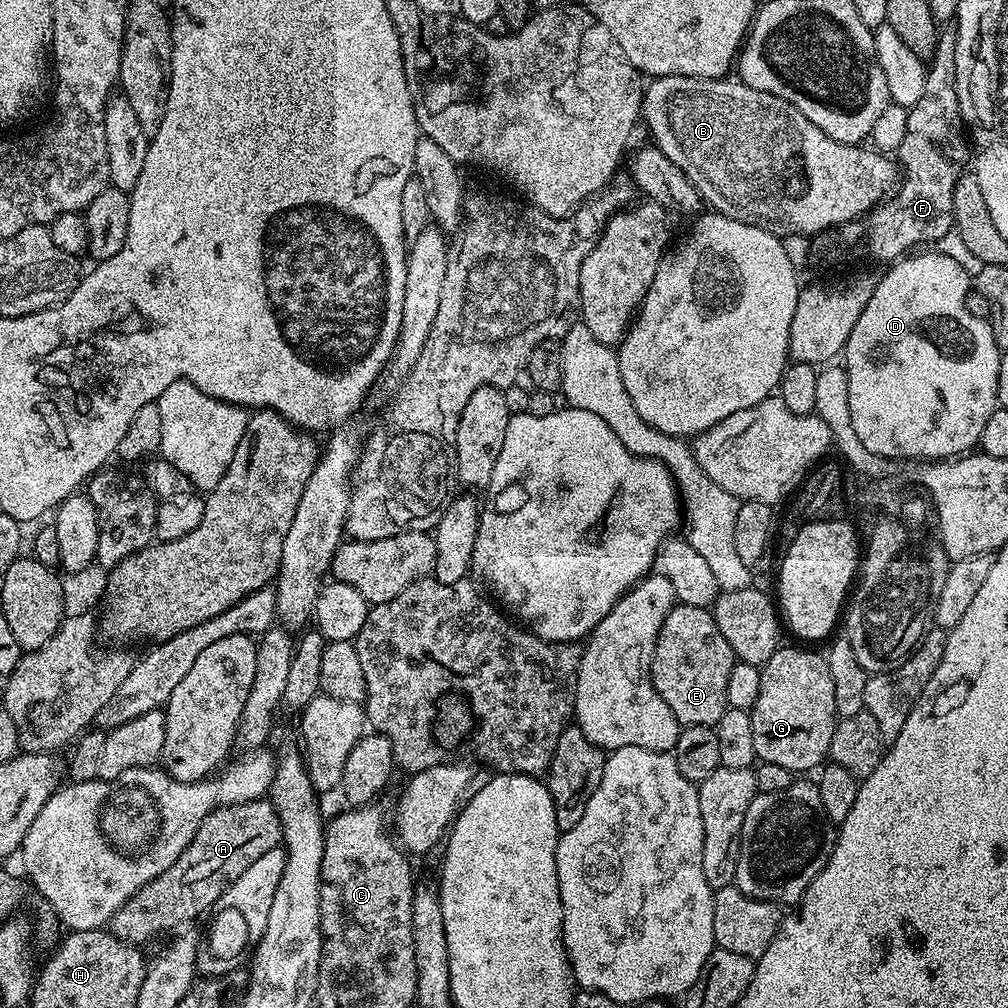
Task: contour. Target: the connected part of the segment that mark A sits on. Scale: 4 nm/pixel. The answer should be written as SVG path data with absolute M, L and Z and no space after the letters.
M261 798L245 804L231 804L225 808L215 808L202 822L198 834L194 834L190 846L186 846L186 850L180 855L178 862L174 862L174 866L170 866L170 870L166 870L146 886L142 886L142 890L138 890L138 894L130 897L112 915L110 931L118 938L125 940L127 944L144 946L144 943L158 932L162 932L166 928L176 928L179 924L184 924L187 920L202 915L204 911L207 913L215 905L218 897L232 885L234 878L238 878L238 874L244 873L257 858L262 858L262 854L266 854L266 850L277 847L281 840L282 826L271 799Z

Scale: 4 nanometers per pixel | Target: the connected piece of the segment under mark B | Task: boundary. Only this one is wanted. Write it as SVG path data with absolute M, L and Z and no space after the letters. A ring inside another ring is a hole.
M658 76L649 79L644 90L642 124L643 127L648 127L648 132L652 135L651 143L660 148L662 154L666 154L666 158L670 158L670 162L674 162L674 166L678 166L678 170L682 170L682 174L686 174L686 178L690 178L690 182L694 182L701 201L711 211L718 212L721 216L741 220L750 226L758 226L781 238L785 236L811 238L817 232L825 232L828 228L856 220L865 212L869 212L871 208L883 204L885 200L889 199L890 193L898 184L898 164L891 155L877 151L872 146L838 142L834 138L830 138L830 134L822 134L822 130L818 130L818 126L814 126L814 122L810 122L810 118L806 118L802 114L802 110L790 106L790 102L786 102L774 94L754 90L743 84L738 78L711 80L710 78L686 78L685 76Z

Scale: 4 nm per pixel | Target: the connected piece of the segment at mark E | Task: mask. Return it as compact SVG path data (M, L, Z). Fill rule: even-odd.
M678 602L670 610L670 614L666 614L666 622L662 622L656 639L652 659L652 685L654 690L658 690L658 694L662 694L662 702L666 702L670 710L674 710L674 718L680 721L681 725L714 726L729 707L726 686L730 686L730 670L737 662L735 654L730 650L730 642L722 638L722 630L718 630L711 611L708 608Z

